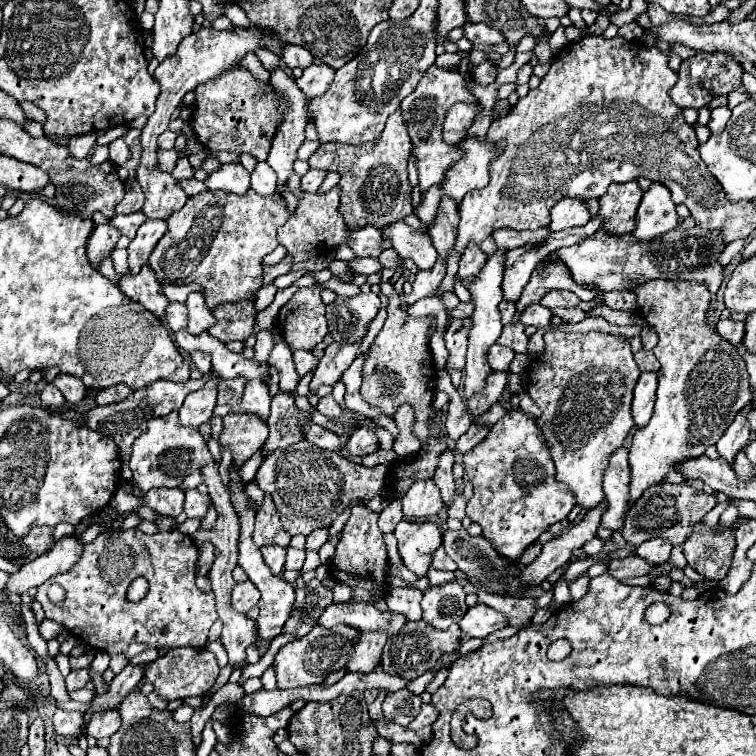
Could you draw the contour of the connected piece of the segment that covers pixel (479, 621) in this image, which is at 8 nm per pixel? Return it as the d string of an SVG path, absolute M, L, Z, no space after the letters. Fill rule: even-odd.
M476 603L472 605L466 615L460 619L460 629L470 635L470 637L488 637L490 633L506 627L506 617L502 613L498 613L496 609L484 605L484 603Z

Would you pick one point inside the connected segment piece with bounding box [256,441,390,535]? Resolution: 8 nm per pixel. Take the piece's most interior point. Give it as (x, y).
(310, 488)

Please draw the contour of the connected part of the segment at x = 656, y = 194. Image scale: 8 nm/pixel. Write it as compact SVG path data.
M652 183L640 203L634 237L640 237L640 241L648 241L648 237L656 237L660 233L666 233L668 229L674 229L678 225L674 207L676 205L668 189L660 183Z

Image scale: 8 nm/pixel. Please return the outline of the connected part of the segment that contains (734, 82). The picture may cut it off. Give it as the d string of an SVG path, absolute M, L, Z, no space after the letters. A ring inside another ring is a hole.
M698 51L694 57L682 61L678 69L678 81L670 89L668 95L680 109L686 109L686 107L700 109L708 105L714 97L728 95L730 91L740 87L742 75L744 71L740 69L740 65L736 65L736 61L732 61L732 57L724 57L724 53L700 53Z

